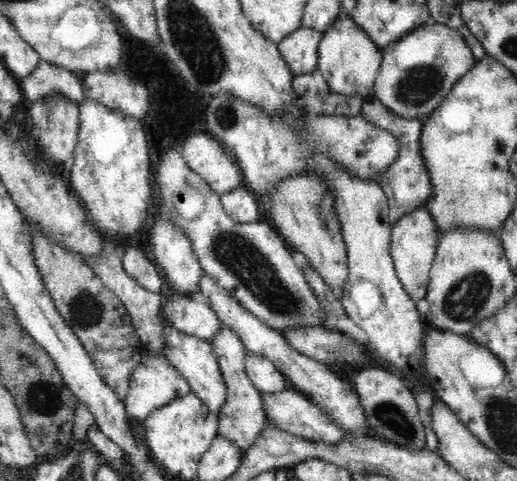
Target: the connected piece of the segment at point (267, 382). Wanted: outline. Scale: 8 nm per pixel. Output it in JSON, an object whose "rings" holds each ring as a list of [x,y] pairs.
{"rings":[[[247,351],[245,370],[249,380],[260,392],[275,393],[290,388],[288,379],[269,358],[263,355]]]}

